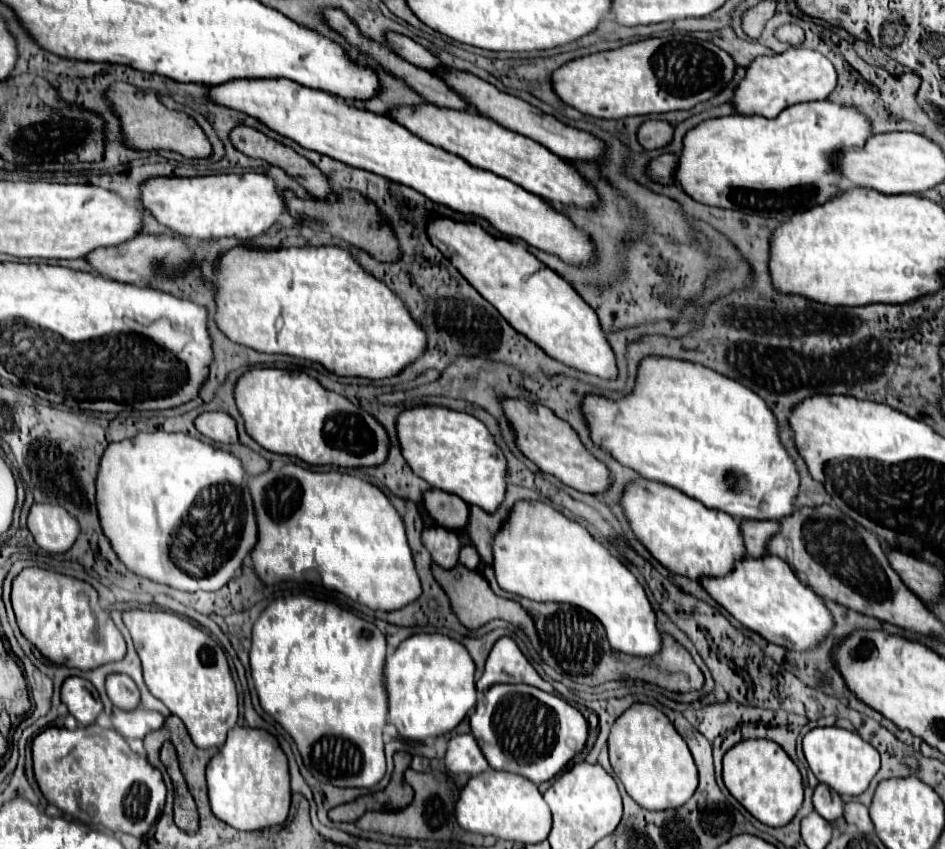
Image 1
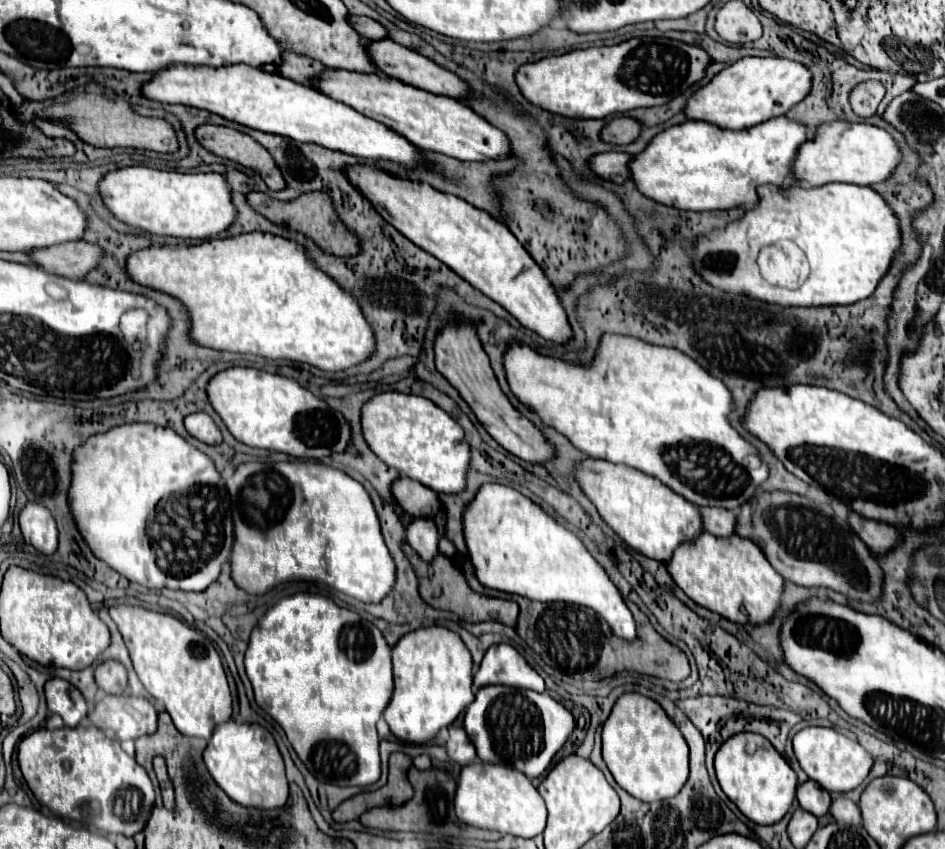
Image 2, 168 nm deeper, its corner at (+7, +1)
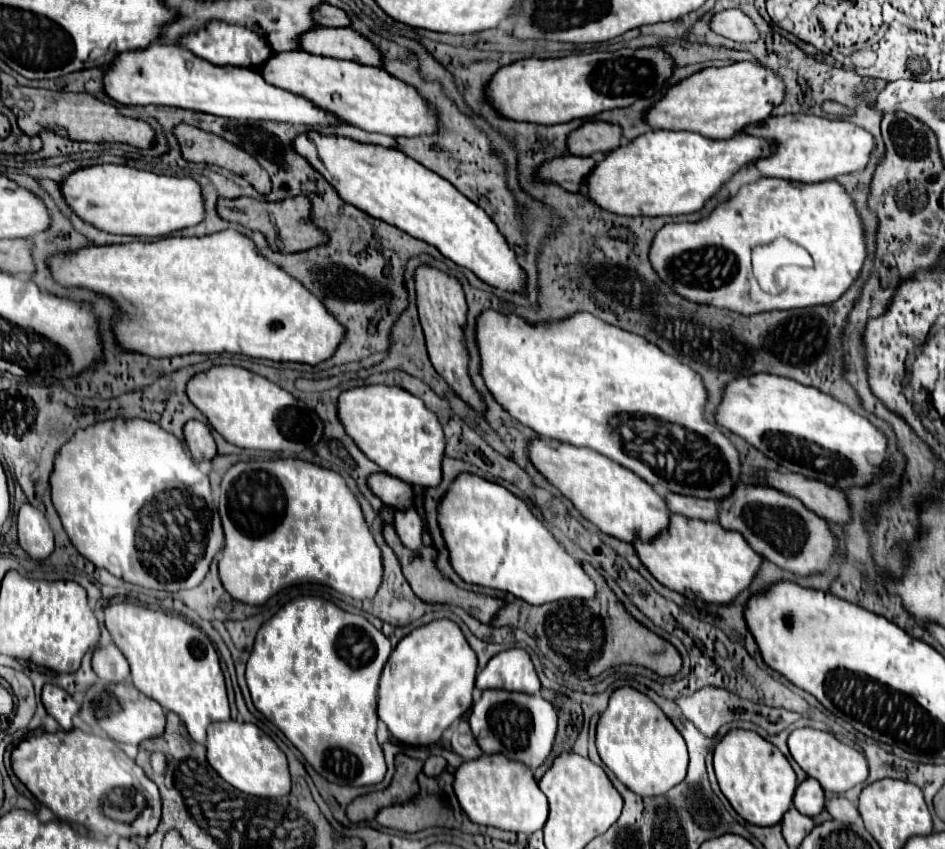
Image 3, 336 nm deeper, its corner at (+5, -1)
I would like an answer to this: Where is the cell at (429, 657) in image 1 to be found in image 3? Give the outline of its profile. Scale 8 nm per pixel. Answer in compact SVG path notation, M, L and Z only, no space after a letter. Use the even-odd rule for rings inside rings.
M434 620L426 626L412 630L406 638L400 640L400 644L384 666L378 690L378 718L388 726L390 734L404 744L426 746L438 742L442 732L472 706L476 668L476 654L468 646L458 624L454 624L452 620Z

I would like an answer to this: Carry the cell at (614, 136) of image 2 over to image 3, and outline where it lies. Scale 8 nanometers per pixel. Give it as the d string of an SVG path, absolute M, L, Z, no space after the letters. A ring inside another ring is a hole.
M592 120L570 134L568 150L574 156L592 156L594 152L606 154L616 150L620 146L620 140L622 140L620 124Z

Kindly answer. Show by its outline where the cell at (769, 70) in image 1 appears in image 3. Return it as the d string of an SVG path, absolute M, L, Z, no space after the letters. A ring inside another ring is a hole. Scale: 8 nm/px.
M736 62L724 68L704 68L702 72L672 86L668 94L648 110L646 122L664 130L700 132L702 136L718 140L732 138L742 134L746 126L770 118L772 110L784 102L784 96L786 84L782 76L760 64Z

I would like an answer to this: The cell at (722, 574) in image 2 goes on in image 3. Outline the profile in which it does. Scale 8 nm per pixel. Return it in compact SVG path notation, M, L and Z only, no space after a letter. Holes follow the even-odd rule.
M672 516L672 528L664 536L658 536L652 544L638 540L634 548L660 584L690 600L696 598L708 604L730 604L736 600L742 590L750 588L762 566L762 556L752 552L740 532L728 532L720 524L704 524L684 516Z

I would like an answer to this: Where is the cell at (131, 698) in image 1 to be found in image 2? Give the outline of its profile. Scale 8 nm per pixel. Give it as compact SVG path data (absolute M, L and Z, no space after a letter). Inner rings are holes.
M104 660L96 666L96 684L108 694L122 694L128 686L126 668L118 660Z

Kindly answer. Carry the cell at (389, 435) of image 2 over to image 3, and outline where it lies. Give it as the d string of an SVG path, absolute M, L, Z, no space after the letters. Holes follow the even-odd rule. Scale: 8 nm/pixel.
M376 384L344 392L338 400L338 408L348 436L352 436L358 448L384 472L398 476L412 486L440 486L444 430L438 416L428 410L420 398L412 396L404 388Z

